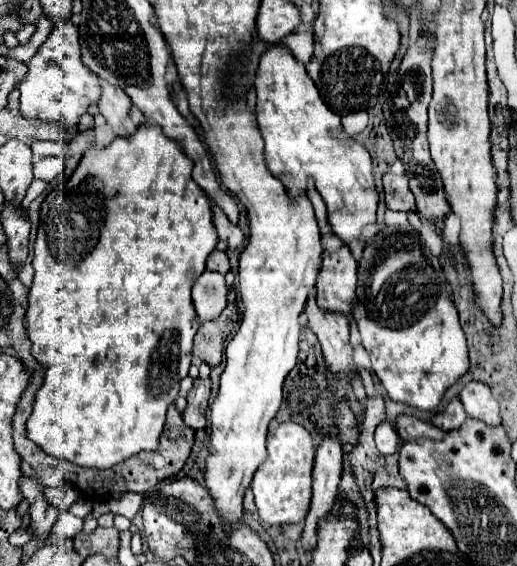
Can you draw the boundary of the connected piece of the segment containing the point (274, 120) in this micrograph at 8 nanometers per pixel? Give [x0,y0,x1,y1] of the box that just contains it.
[254,45,378,243]

